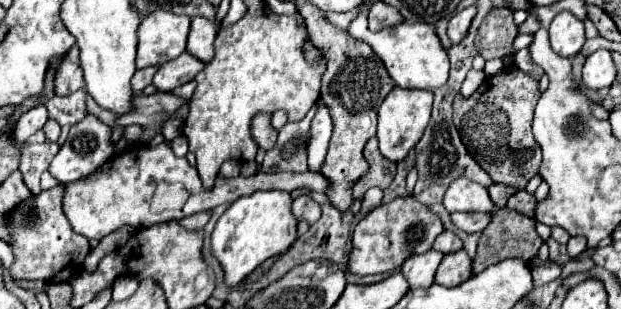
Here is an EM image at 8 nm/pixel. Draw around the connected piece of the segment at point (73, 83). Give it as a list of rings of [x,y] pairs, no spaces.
[[[73,46],[65,60],[59,64],[57,68],[57,76],[55,76],[55,94],[57,96],[69,96],[71,92],[77,92],[85,86],[83,80],[83,68],[79,64],[79,48]]]

